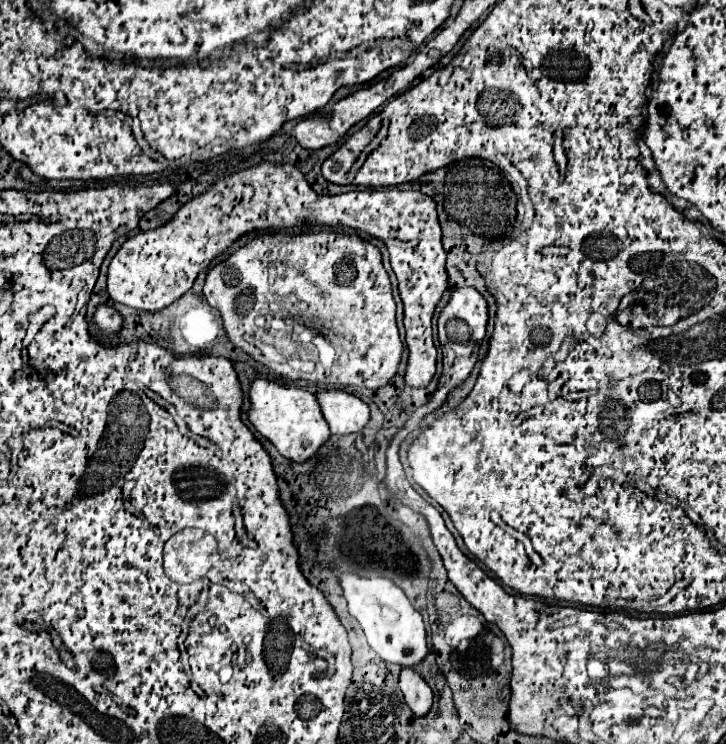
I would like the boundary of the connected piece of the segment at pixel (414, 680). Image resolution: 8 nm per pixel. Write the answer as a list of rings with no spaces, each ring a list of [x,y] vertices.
[[[402,666],[400,670],[400,678],[398,678],[398,686],[404,694],[406,704],[410,706],[410,710],[420,718],[426,716],[428,710],[432,708],[432,690],[430,686],[422,680],[422,676],[414,670],[414,668],[406,668]]]

